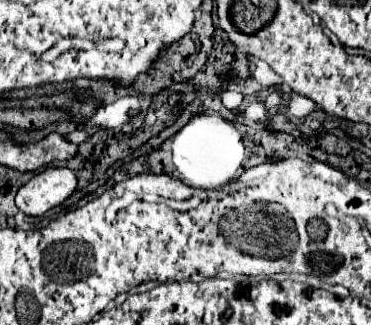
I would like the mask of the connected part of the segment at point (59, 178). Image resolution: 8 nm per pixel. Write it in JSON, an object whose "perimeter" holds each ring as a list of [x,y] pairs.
{"perimeter":[[[46,168],[32,176],[30,182],[26,182],[18,194],[16,194],[16,206],[28,214],[28,216],[42,216],[46,210],[62,204],[72,192],[76,190],[76,176],[70,168]]]}

